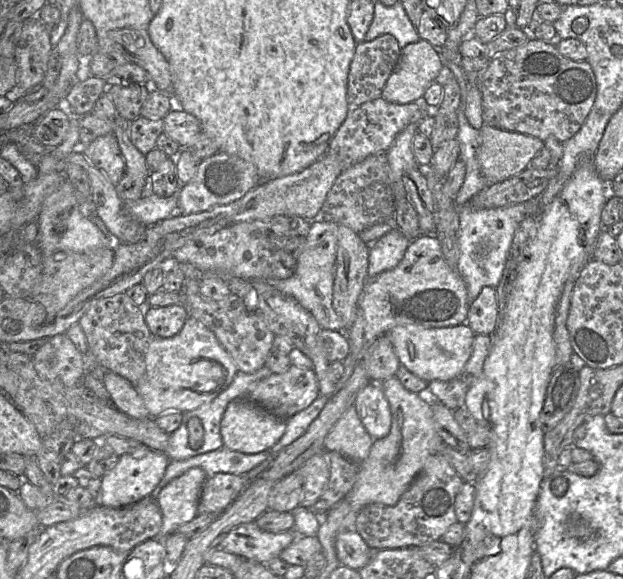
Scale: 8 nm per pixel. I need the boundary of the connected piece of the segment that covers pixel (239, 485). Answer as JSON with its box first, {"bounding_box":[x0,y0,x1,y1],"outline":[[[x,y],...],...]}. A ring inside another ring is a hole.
{"bounding_box":[198,473,249,514],"outline":[[[216,473],[209,477],[202,489],[198,514],[223,513],[249,484],[243,475]]]}

